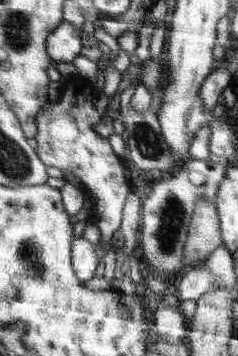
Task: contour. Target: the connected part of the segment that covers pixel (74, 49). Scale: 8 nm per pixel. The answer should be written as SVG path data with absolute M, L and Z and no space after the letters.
M64 21L49 37L48 51L57 63L74 63L81 56L85 45L80 29Z

